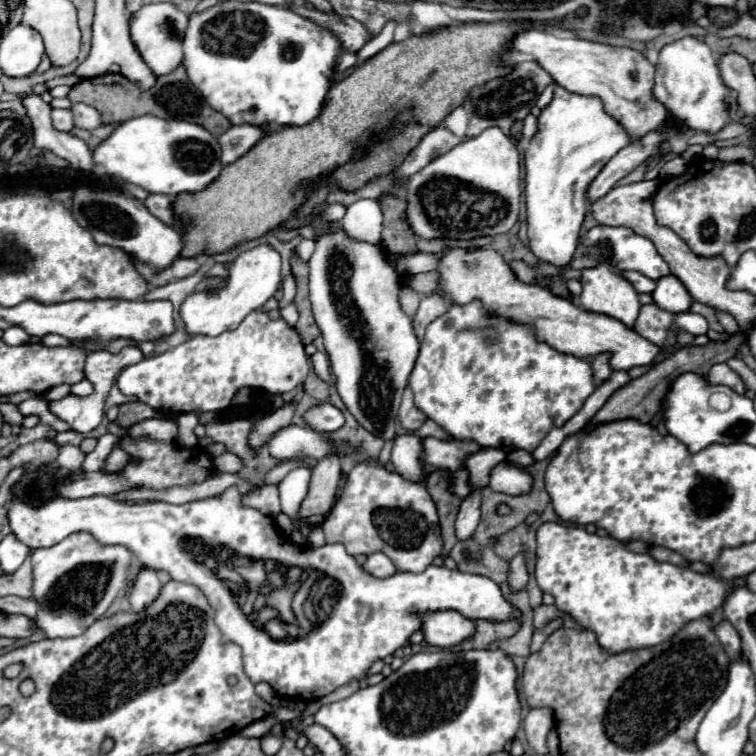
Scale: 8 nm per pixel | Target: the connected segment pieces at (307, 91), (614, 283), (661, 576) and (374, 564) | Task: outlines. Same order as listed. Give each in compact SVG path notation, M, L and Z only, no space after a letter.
M223 1L215 7L193 13L183 39L183 65L189 79L201 91L205 101L223 113L233 125L307 125L323 109L327 91L337 77L337 57L341 41L329 31L301 17L289 7Z
M601 261L597 267L593 269L583 269L583 293L579 295L579 305L581 309L589 311L589 313L599 313L599 315L607 315L613 317L617 321L621 321L625 327L633 327L641 309L641 303L637 299L637 291L633 289L633 285L629 281L625 281L621 277L621 273L615 273L615 269L611 267L609 261Z
M553 521L541 523L537 527L535 579L543 593L551 593L555 597L555 607L561 613L569 615L583 629L593 631L597 635L597 643L613 655L653 647L667 641L689 621L713 615L721 607L729 587L746 585L744 578L721 581L711 575L695 573L689 567L657 561L649 553L633 553L625 547L625 543L613 537L601 537L597 533L591 535L583 527Z
M383 553L369 555L367 561L365 561L365 565L363 565L363 569L367 573L375 575L375 577L391 577L391 575L399 573L399 569L395 567L395 563L387 555L383 555Z

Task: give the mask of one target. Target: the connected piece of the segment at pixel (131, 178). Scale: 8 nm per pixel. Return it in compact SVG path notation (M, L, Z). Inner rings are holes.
M141 115L135 119L129 119L121 123L109 139L105 139L95 151L93 151L95 165L101 165L105 173L119 177L127 183L139 185L149 193L163 193L163 195L179 195L179 193L197 193L211 185L221 169L221 147L217 137L213 137L207 129L201 129L201 125L193 125L189 121L165 121L153 115Z

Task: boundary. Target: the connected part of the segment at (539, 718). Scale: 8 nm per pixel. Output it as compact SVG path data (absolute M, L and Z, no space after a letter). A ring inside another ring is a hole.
M531 709L523 721L525 733L527 733L527 743L537 755L547 755L547 733L553 727L553 711L551 709Z

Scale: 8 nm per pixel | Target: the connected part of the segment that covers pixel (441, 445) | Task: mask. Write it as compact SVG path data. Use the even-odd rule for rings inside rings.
M427 437L423 439L423 471L425 475L435 469L453 471L453 477L455 477L453 493L457 493L459 497L465 497L471 491L471 487L467 483L469 471L463 467L463 461L467 455L475 453L477 449L479 445L473 441L457 441L457 439L441 441L435 437Z

